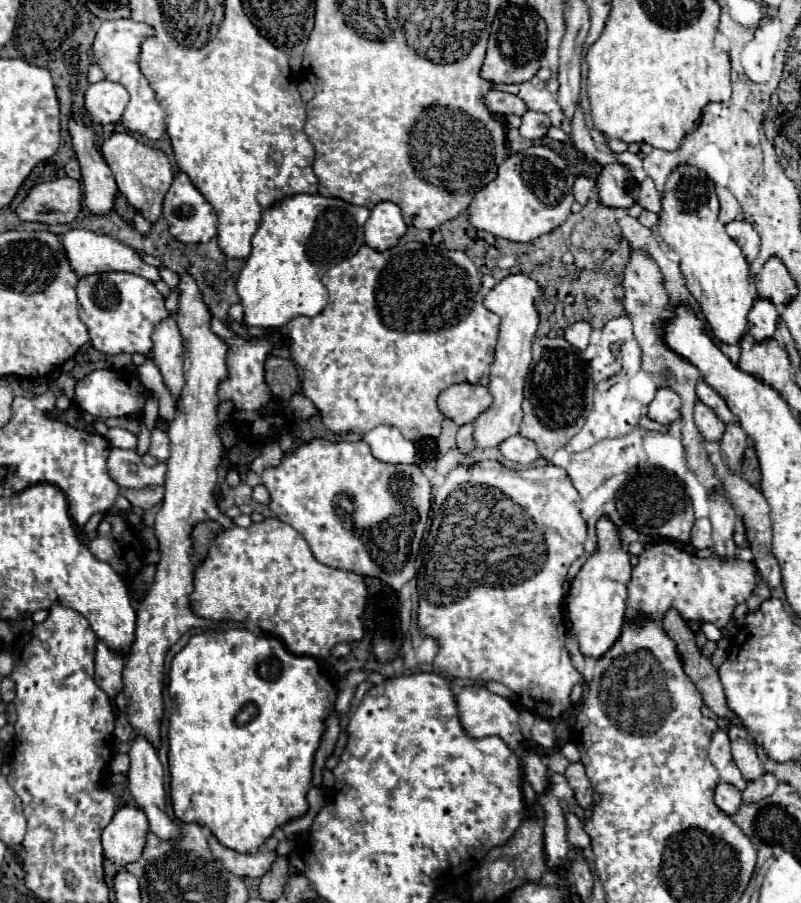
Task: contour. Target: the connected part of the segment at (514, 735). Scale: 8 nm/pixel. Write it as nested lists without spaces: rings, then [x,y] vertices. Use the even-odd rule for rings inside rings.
[[[467,685],[457,695],[457,709],[459,709],[459,721],[463,723],[463,729],[467,731],[467,735],[471,735],[475,739],[497,735],[507,743],[507,747],[511,751],[517,751],[521,747],[523,735],[519,731],[519,715],[517,715],[517,709],[507,699],[487,691],[485,687]]]

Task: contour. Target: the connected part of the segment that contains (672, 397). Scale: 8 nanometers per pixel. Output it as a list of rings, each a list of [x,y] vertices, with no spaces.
[[[659,389],[655,399],[649,403],[649,411],[647,411],[647,417],[657,421],[657,423],[663,423],[663,425],[671,425],[675,419],[681,417],[679,413],[679,407],[681,407],[681,401],[679,401],[679,395],[671,389]]]

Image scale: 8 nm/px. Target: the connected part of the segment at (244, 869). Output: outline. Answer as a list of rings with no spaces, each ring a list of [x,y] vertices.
[[[209,835],[207,841],[209,841],[209,847],[211,847],[215,859],[219,859],[227,871],[231,871],[233,875],[239,875],[239,877],[263,877],[277,857],[277,853],[275,853],[277,839],[275,837],[269,837],[263,843],[263,847],[259,847],[259,851],[253,855],[233,851],[233,849],[221,845],[213,835]]]

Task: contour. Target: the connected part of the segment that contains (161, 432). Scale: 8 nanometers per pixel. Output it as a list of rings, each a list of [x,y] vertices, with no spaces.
[[[153,427],[151,431],[151,447],[149,447],[149,455],[153,455],[157,461],[167,461],[169,459],[169,437],[167,431],[161,427]]]

